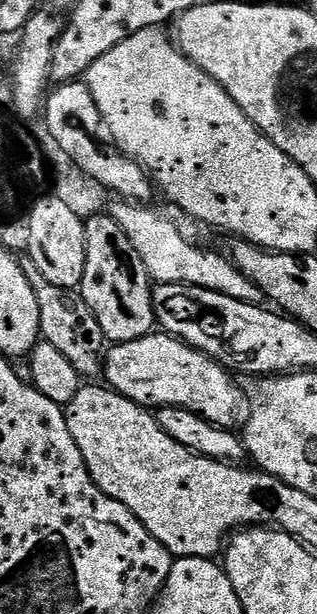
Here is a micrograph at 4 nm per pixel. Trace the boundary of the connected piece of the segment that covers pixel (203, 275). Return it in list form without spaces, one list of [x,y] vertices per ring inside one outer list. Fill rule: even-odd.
[[[120,203],[120,206],[114,210],[114,216],[116,222],[122,227],[122,231],[126,231],[130,243],[134,243],[138,255],[142,255],[142,263],[146,263],[146,271],[153,282],[161,285],[197,285],[198,287],[206,287],[210,291],[218,291],[222,295],[230,295],[230,299],[242,299],[251,305],[261,304],[262,294],[259,287],[250,279],[246,279],[246,275],[239,273],[225,257],[220,256],[219,252],[207,253],[206,250],[191,245],[176,230],[174,222],[167,221],[162,214],[155,213],[154,210],[148,208],[152,207],[145,207],[140,203]]]

